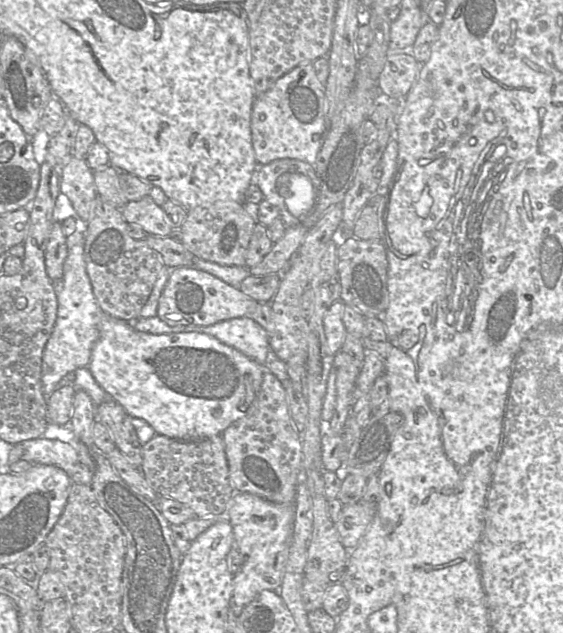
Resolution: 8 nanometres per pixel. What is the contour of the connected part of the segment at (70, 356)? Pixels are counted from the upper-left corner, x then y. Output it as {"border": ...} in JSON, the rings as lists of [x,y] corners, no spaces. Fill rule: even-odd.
{"border":[[[78,243],[68,249],[63,265],[63,277],[55,284],[58,302],[57,317],[43,351],[41,369],[42,391],[46,403],[64,376],[78,368],[88,367],[92,349],[100,337],[100,322],[104,314],[93,294],[86,272],[84,243]]]}

